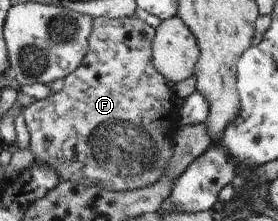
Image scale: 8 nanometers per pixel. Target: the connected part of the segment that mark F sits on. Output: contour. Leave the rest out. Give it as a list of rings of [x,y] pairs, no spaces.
[[[103,16],[92,19],[92,29],[87,39],[87,54],[82,58],[79,66],[63,78],[63,87],[58,93],[50,94],[41,100],[31,102],[23,112],[23,119],[29,132],[29,151],[33,154],[37,164],[45,165],[55,171],[59,181],[69,181],[83,186],[99,186],[115,192],[125,192],[152,185],[162,176],[166,164],[172,155],[173,134],[179,129],[179,115],[176,104],[177,97],[165,85],[166,80],[159,76],[151,64],[151,43],[154,29],[147,23],[135,17],[105,18]]]

